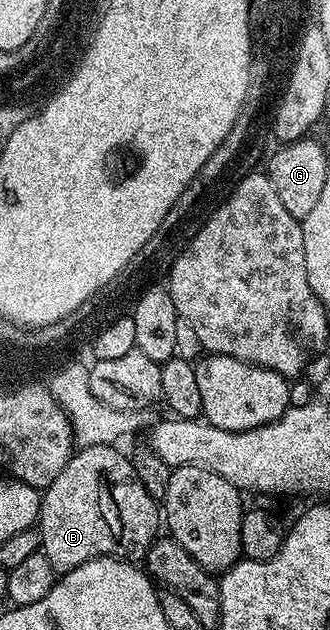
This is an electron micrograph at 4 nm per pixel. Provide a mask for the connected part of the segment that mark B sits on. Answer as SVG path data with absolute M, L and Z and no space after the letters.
M116 445L80 447L65 465L63 472L59 472L59 476L49 486L47 497L41 503L39 529L41 550L47 560L51 560L54 571L74 570L92 558L141 560L148 555L149 547L157 541L157 529L163 526L158 499L149 495L147 488L143 488L132 461L126 455L124 458L117 449Z

